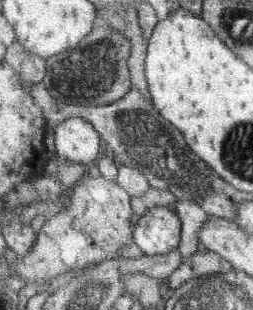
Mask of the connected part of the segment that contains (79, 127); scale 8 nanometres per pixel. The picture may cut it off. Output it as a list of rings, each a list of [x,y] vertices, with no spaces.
[[[68,117],[55,127],[56,153],[68,162],[96,164],[104,153],[102,136],[86,118]]]

